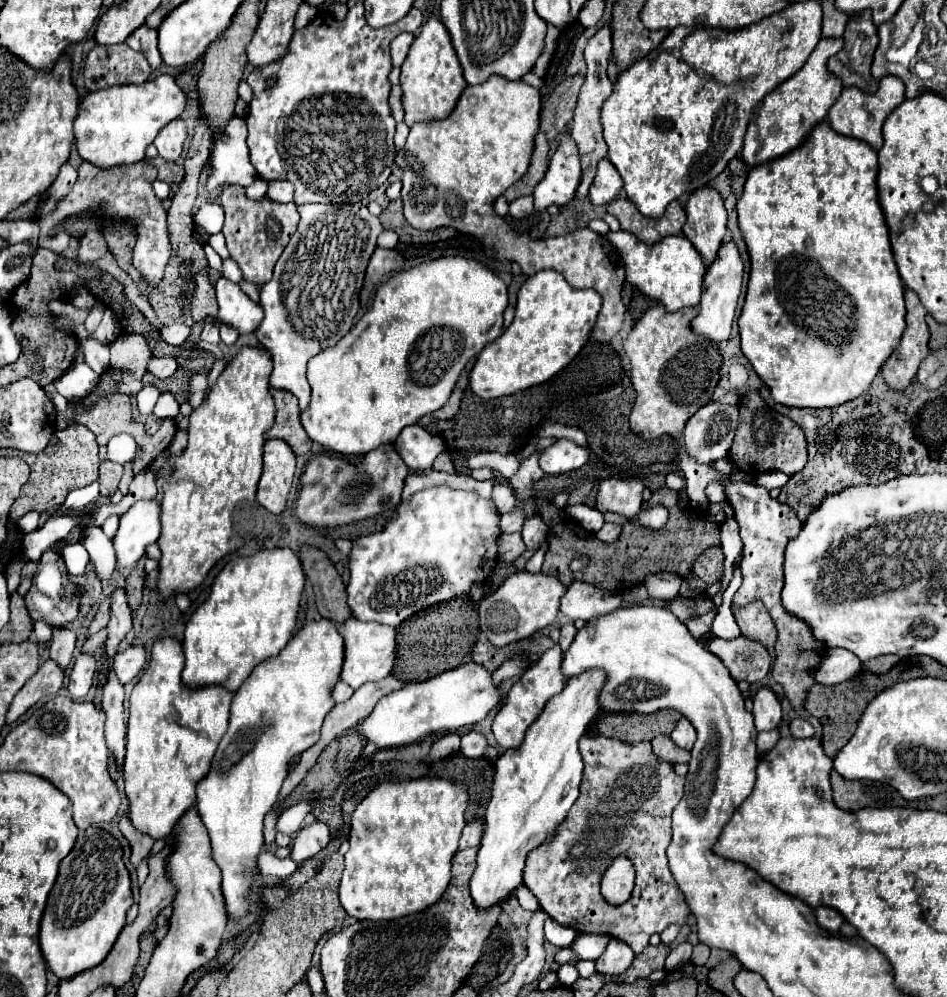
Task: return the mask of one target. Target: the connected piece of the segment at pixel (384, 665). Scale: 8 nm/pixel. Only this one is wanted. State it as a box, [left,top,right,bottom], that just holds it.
[335,617,395,689]

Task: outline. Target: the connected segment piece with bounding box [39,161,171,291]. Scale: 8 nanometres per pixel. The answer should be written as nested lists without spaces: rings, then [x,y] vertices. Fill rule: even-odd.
[[[83,161],[79,167],[79,177],[71,191],[57,201],[55,209],[39,219],[39,223],[57,225],[65,215],[75,215],[83,211],[93,211],[101,219],[111,221],[127,221],[133,223],[139,237],[133,251],[133,267],[141,273],[143,281],[147,283],[147,291],[155,291],[163,281],[165,267],[171,255],[169,231],[167,231],[167,211],[163,209],[161,201],[155,197],[151,189],[151,181],[157,177],[155,167],[149,163],[135,163],[135,165],[119,165],[113,169],[101,169],[93,163]]]

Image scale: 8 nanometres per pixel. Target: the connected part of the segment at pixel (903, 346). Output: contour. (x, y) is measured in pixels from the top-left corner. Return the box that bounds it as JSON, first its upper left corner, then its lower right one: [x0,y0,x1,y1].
[881,289,929,391]

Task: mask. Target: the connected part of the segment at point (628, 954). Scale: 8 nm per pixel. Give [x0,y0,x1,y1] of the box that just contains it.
[595,939,635,975]

